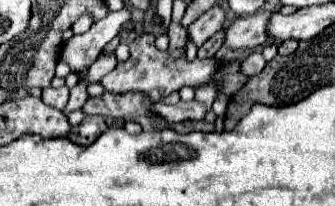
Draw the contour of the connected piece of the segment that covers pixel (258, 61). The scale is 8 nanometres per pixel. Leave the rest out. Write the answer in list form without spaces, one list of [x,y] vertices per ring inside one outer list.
[[[253,51],[253,53],[243,61],[243,71],[245,71],[245,75],[249,75],[249,77],[261,73],[263,67],[265,67],[265,59],[263,59],[263,55],[261,55],[259,51]]]

